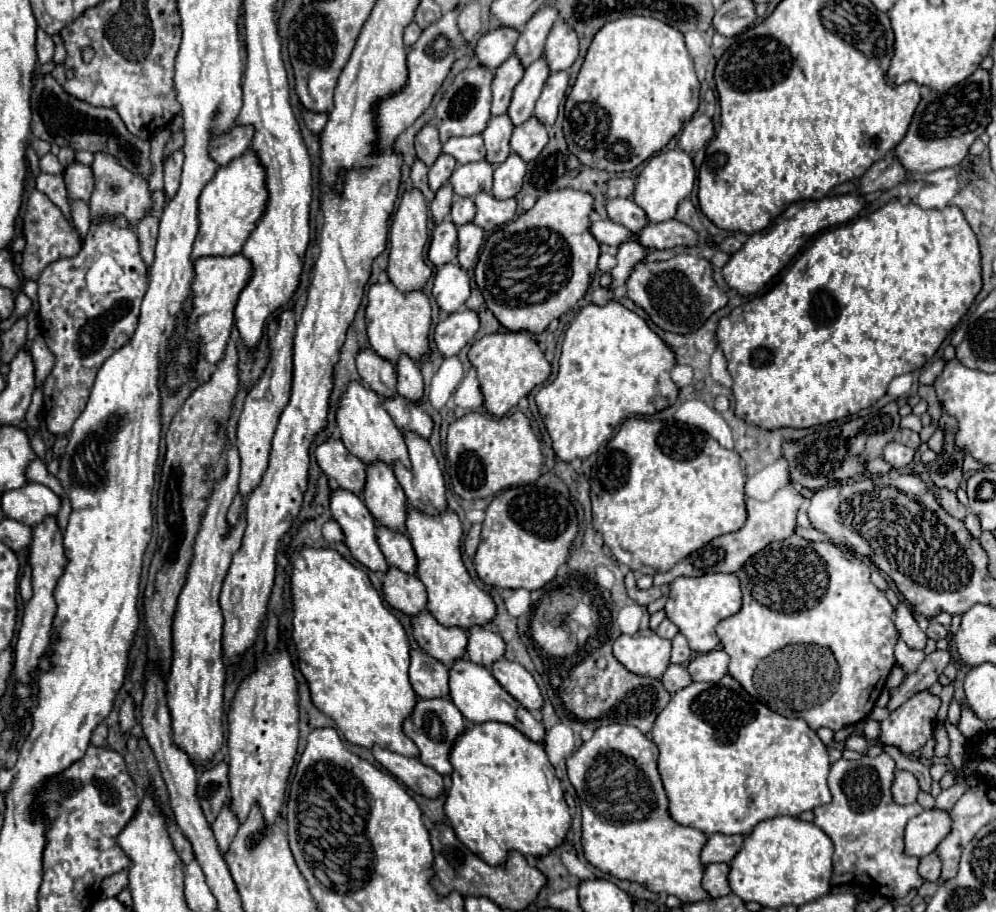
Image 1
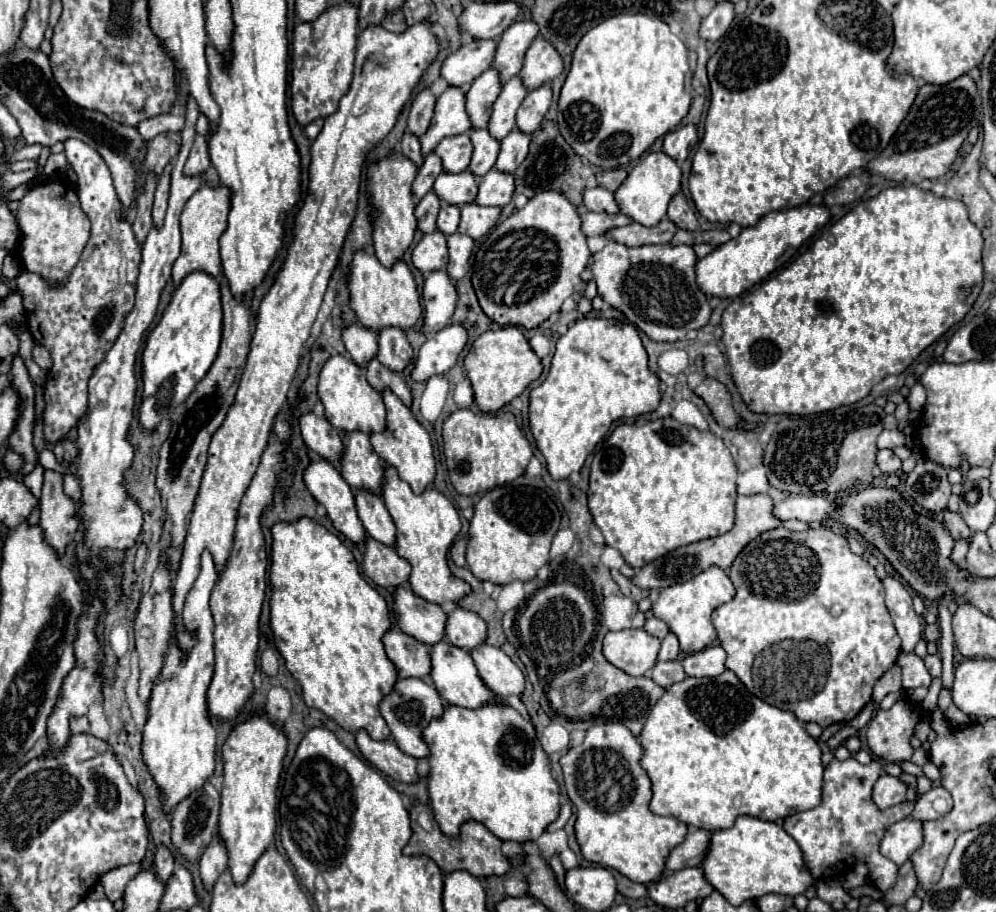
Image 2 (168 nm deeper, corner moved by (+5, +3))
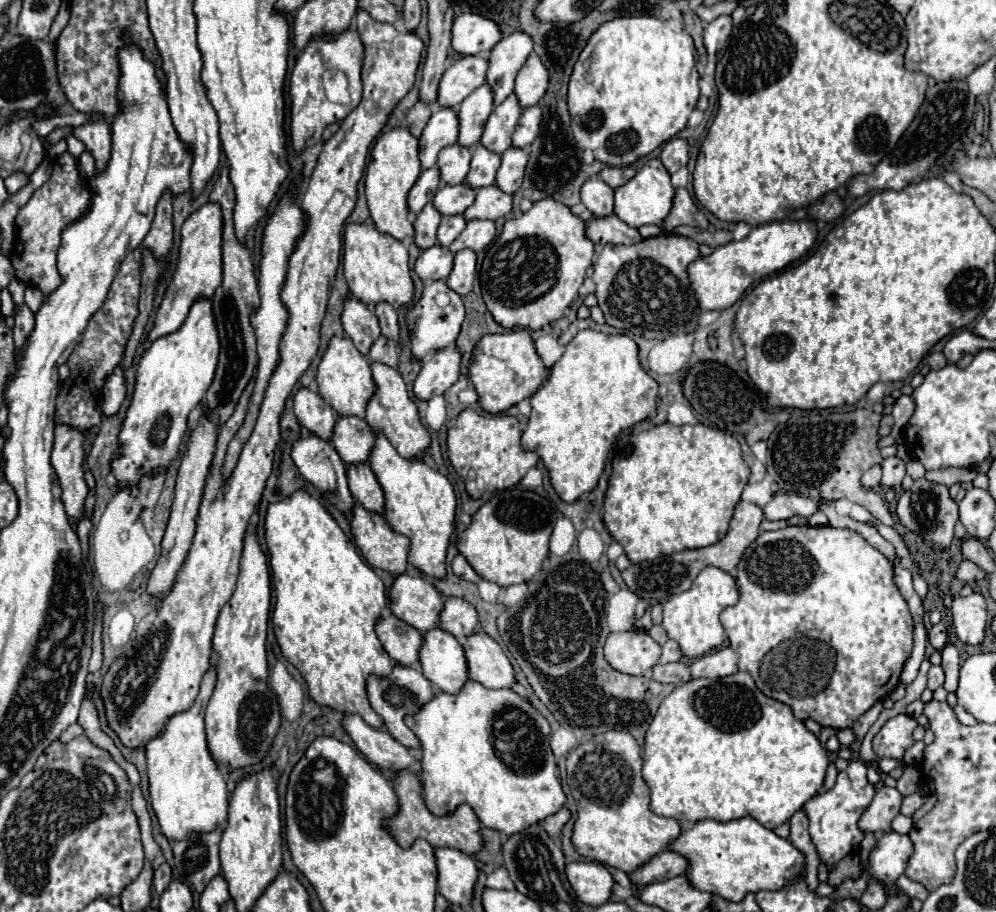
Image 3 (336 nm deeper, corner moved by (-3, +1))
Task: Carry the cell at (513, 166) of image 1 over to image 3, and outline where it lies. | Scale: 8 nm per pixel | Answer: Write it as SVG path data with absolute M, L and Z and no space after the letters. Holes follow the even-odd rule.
M497 185L477 189L475 203L463 213L465 219L499 219L513 207L513 195L507 195Z

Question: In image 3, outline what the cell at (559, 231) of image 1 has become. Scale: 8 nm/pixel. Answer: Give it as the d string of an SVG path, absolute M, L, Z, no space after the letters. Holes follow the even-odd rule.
M541 199L533 203L527 213L509 219L503 227L503 233L487 249L481 265L483 299L493 319L497 319L497 323L501 323L505 329L527 327L533 331L561 319L565 309L577 297L577 291L587 277L587 269L593 263L593 241L587 239L585 231L587 223L573 215L567 205L555 199Z

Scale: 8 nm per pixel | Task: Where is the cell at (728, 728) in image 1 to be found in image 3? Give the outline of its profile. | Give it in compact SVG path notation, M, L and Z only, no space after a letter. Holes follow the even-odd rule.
M737 671L735 675L723 677L723 679L691 679L687 683L683 683L681 687L675 687L673 693L669 697L663 699L663 703L657 709L657 715L653 717L649 729L647 729L647 737L645 737L645 751L643 751L643 779L647 781L649 789L651 789L651 811L655 815L663 815L663 817L673 817L681 823L683 829L689 829L691 825L703 821L703 819L715 819L715 821L733 821L733 819L741 819L745 815L751 815L753 819L757 819L763 827L767 829L775 829L781 823L789 821L823 785L825 779L825 771L827 771L829 759L827 759L827 751L825 747L819 743L819 739L803 725L803 721L793 717L791 707L777 703L775 699L765 697L753 683L749 673Z

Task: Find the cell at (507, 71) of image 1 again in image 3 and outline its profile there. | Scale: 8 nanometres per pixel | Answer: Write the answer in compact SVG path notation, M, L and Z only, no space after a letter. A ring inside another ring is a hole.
M489 83L477 87L463 103L457 107L459 115L459 145L475 147L483 135L485 121L493 111L493 89Z

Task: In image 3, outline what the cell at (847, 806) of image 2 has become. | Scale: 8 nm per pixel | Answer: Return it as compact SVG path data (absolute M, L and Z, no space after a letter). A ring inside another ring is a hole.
M851 761L845 771L837 775L837 783L833 789L815 795L809 799L803 807L807 819L809 819L809 835L817 849L817 855L821 857L821 863L827 865L827 869L835 869L835 865L851 853L851 847L859 847L863 841L863 831L859 829L859 817L865 813L867 805L873 801L875 785L867 781L867 765L863 761Z

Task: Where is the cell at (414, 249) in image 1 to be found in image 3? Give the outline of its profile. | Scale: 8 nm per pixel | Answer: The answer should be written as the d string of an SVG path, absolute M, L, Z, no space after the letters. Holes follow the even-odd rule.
M393 129L389 133L383 133L371 151L371 163L367 165L365 175L365 195L371 211L371 219L379 233L391 235L397 241L403 241L405 237L415 235L415 227L409 221L409 205L407 195L415 181L421 175L421 161L419 161L419 145L413 135L409 135L407 129Z

